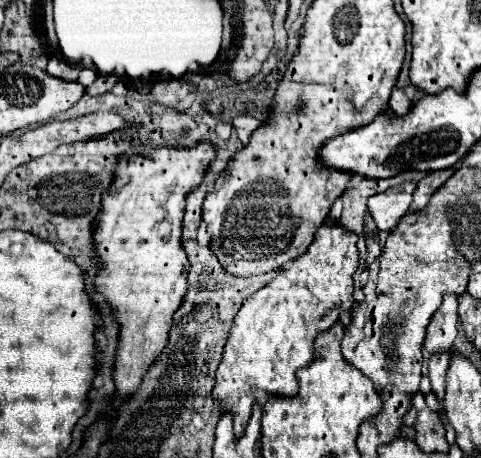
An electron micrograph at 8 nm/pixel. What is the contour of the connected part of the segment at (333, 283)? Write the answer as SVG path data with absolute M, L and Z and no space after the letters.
M338 222L322 224L316 232L314 242L300 258L288 264L288 268L278 270L274 280L270 280L270 284L266 284L256 294L244 300L230 328L228 342L224 346L224 356L216 370L216 386L212 390L212 394L220 398L222 410L234 414L236 436L242 436L252 416L252 404L256 402L256 396L262 390L268 394L284 394L284 396L294 396L298 392L296 370L304 368L314 360L314 354L312 354L314 338L318 336L318 332L328 330L338 320L342 310L352 308L352 302L354 302L352 274L356 272L356 264L358 264L356 242L358 242L358 234L342 228Z

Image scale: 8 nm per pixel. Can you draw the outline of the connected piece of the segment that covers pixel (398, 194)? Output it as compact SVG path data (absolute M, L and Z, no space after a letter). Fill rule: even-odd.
M406 182L388 188L386 192L376 194L368 200L368 210L380 230L390 232L398 224L398 220L408 212L414 188L416 188L414 182Z

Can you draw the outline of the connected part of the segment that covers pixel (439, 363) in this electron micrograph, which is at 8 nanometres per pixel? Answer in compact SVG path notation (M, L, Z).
M434 352L434 356L430 358L430 382L432 382L432 390L438 394L438 398L444 398L444 386L446 386L446 372L450 366L450 352Z

